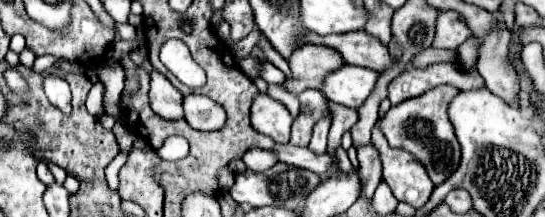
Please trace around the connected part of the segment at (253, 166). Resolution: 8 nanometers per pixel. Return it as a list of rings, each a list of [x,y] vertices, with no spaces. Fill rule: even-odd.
[[[248,150],[242,162],[254,172],[264,172],[278,162],[278,156],[274,156],[274,150]]]

